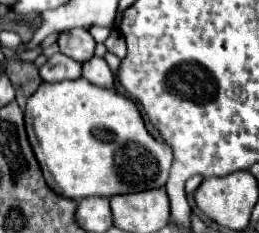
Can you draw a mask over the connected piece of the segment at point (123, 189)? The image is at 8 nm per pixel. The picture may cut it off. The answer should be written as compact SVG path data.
M83 77L59 83L43 81L27 101L25 127L47 185L67 199L113 197L167 183L171 147L147 131L131 99L91 85Z

